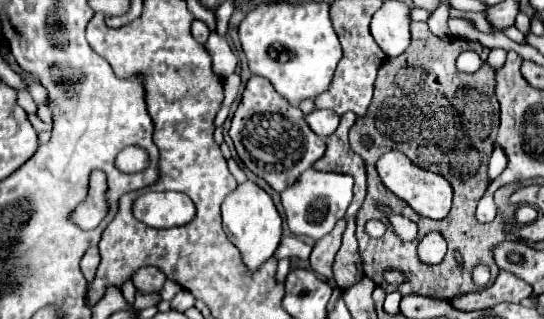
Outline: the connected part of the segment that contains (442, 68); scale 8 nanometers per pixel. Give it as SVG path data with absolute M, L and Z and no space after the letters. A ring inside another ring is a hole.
M410 23L412 41L408 49L398 57L388 57L376 77L374 85L374 99L364 117L358 117L356 123L350 129L350 147L354 153L358 153L366 163L366 175L368 175L368 195L356 213L356 239L360 245L360 255L364 263L364 275L382 287L386 293L400 291L402 295L426 295L434 299L450 301L458 295L476 291L478 287L472 283L472 269L478 263L486 263L492 271L492 282L497 278L499 268L492 259L492 245L512 237L504 231L504 223L510 217L504 217L504 221L494 223L480 223L474 215L476 205L480 197L488 189L488 161L490 151L494 147L494 139L498 133L498 101L494 95L496 87L496 69L486 63L486 53L490 49L482 47L476 41L468 39L440 39L436 37L426 23ZM474 49L484 65L478 73L460 73L456 69L456 57L460 51ZM436 81L438 87L446 93L436 95ZM362 137L368 137L372 141L370 147L364 145ZM388 151L402 151L402 153L424 153L424 157L432 157L432 165L436 169L442 169L444 177L454 185L454 205L446 219L432 221L420 217L410 205L404 205L402 199L398 199L392 191L388 191L378 173L376 173L376 161L380 155ZM376 201L386 203L392 211L416 219L420 225L420 238L432 231L438 231L448 241L448 253L438 265L426 265L416 255L416 245L419 240L412 243L402 243L400 237L394 235L392 225L386 225L386 233L380 239L372 239L366 235L364 225L370 219L382 221L382 213L374 207ZM384 267L400 267L408 275L408 283L404 287L390 287L384 283Z

